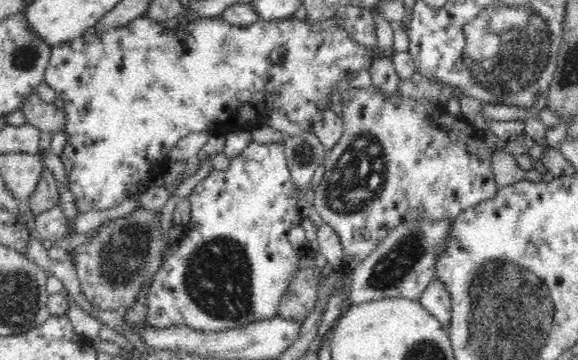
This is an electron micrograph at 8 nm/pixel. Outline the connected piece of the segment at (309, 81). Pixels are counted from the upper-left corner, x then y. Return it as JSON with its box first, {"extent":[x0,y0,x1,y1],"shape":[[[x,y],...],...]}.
{"extent":[44,16,374,213],"shape":[[[141,16],[119,28],[101,32],[99,36],[96,36],[94,27],[92,27],[85,31],[83,36],[79,36],[75,38],[75,40],[57,44],[57,46],[52,47],[50,61],[44,72],[44,81],[57,91],[57,96],[61,96],[63,99],[62,109],[64,110],[65,117],[64,132],[67,134],[67,142],[65,146],[63,146],[62,152],[58,155],[64,164],[66,177],[69,181],[68,186],[71,188],[77,211],[79,213],[105,211],[119,205],[126,200],[133,184],[137,184],[137,182],[153,176],[153,174],[155,174],[155,172],[153,172],[153,166],[166,161],[169,152],[177,146],[180,138],[192,132],[210,131],[212,133],[219,133],[219,130],[221,130],[225,124],[231,124],[230,126],[239,124],[239,126],[241,126],[241,122],[248,122],[254,127],[262,126],[266,124],[266,120],[269,120],[269,114],[267,113],[277,109],[285,112],[287,118],[292,123],[302,126],[311,125],[313,116],[316,116],[317,112],[329,110],[332,105],[337,102],[338,96],[345,90],[347,85],[347,82],[343,82],[343,80],[353,78],[353,76],[359,74],[361,70],[369,71],[369,66],[371,66],[374,58],[371,49],[360,45],[349,37],[349,33],[347,33],[345,27],[337,21],[337,17],[321,20],[319,24],[309,24],[308,20],[298,20],[293,17],[273,21],[259,19],[257,22],[254,22],[253,25],[236,27],[227,22],[223,17],[214,16],[194,19],[189,22],[183,30],[178,29],[177,32],[175,32],[174,30],[161,27],[157,20]]]}

